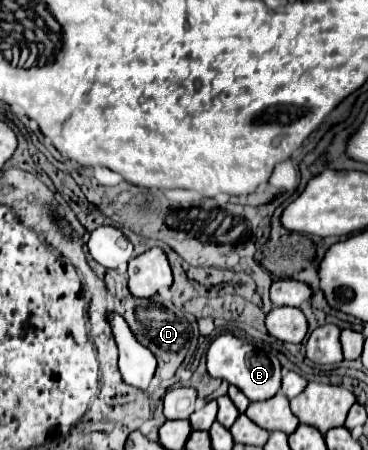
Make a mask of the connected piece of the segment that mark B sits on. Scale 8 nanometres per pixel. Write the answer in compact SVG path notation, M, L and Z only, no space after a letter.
M225 333L217 337L209 351L207 351L207 371L211 377L219 377L229 381L231 385L239 387L251 401L265 401L271 399L281 389L281 363L275 355L267 355L253 347L247 341L241 341L233 337L231 333Z

